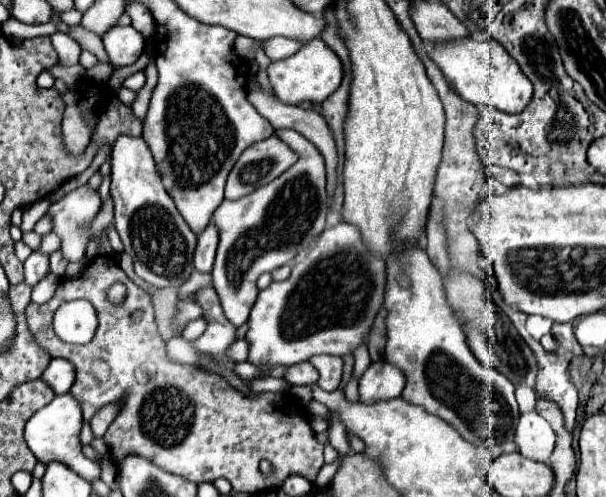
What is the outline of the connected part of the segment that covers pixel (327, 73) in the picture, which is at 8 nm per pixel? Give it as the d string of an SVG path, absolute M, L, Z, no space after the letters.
M313 39L311 43L305 43L295 55L287 59L273 61L267 73L269 73L269 83L273 87L273 95L287 105L301 105L305 101L323 103L339 87L343 77L339 57L321 39Z

